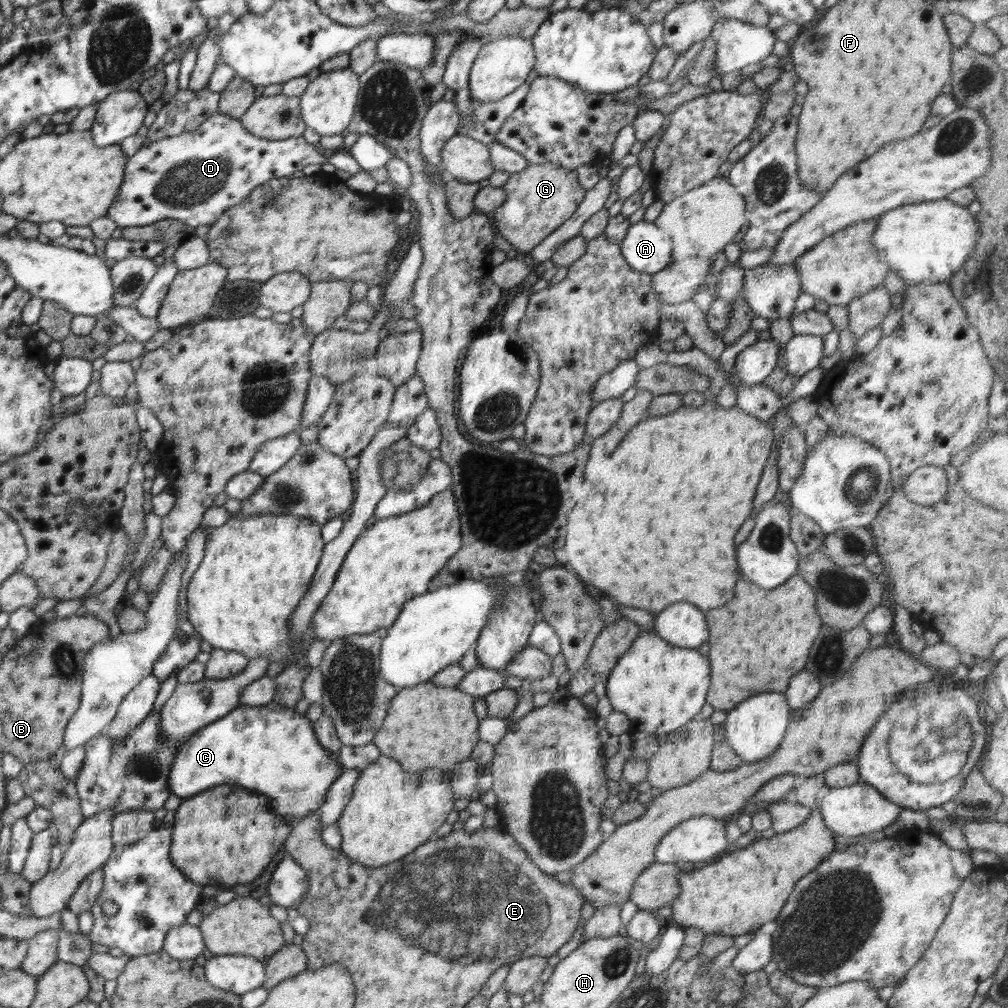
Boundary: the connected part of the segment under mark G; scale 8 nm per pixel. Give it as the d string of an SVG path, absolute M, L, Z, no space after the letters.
M545 162L544 164L528 163L527 167L520 172L511 174L506 184L503 185L506 193L506 202L494 211L492 219L496 232L507 242L510 242L511 248L517 250L518 254L528 254L531 250L544 240L555 228L566 222L578 209L578 206L585 198L586 189L578 183L576 171Z

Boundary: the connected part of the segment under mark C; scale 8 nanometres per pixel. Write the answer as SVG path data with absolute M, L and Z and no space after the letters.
M270 703L264 706L237 706L233 708L226 716L215 720L208 724L201 732L194 732L179 746L178 752L174 757L173 764L171 765L169 774L169 789L172 793L177 794L183 800L188 799L191 796L197 795L198 793L205 791L208 788L218 786L220 784L240 784L244 788L248 788L250 792L255 794L263 794L264 796L270 796L274 802L274 810L286 819L288 822L296 822L300 820L300 817L308 816L311 812L316 810L325 801L328 789L332 786L334 780L341 775L341 764L334 756L329 755L325 748L319 743L317 736L313 729L313 722L310 721L304 714L298 713L295 708L284 707L276 705L276 703Z

